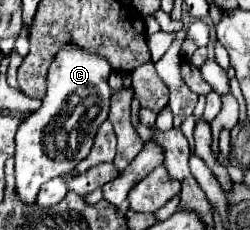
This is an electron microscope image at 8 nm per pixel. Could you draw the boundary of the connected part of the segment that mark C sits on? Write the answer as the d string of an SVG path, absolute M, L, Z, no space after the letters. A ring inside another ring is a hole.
M74 42L60 46L48 68L48 90L42 106L32 112L16 132L16 192L24 204L34 204L42 184L56 176L64 176L88 156L98 126L108 116L110 62ZM66 106L66 112L64 112Z

